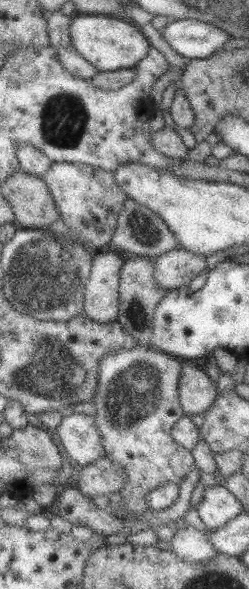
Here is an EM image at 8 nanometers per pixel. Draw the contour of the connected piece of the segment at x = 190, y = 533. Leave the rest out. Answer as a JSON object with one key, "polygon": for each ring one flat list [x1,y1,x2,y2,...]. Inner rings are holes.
{"polygon":[[192,527,177,530,170,539,171,550,176,557,189,563,206,562,216,556,216,549,208,541,208,537]]}

